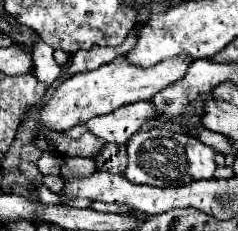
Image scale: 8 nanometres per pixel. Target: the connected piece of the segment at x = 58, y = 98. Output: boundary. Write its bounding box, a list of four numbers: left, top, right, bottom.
[36,57,194,131]

